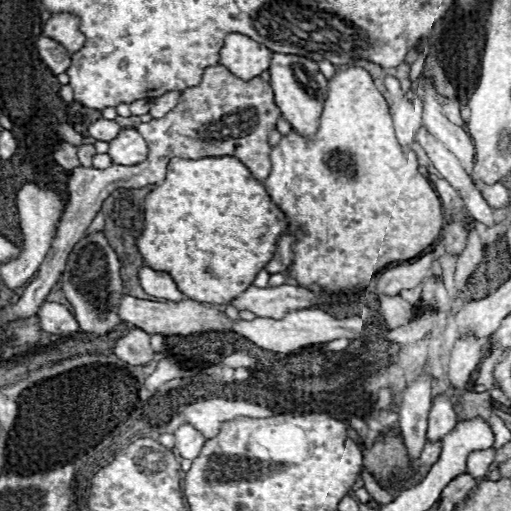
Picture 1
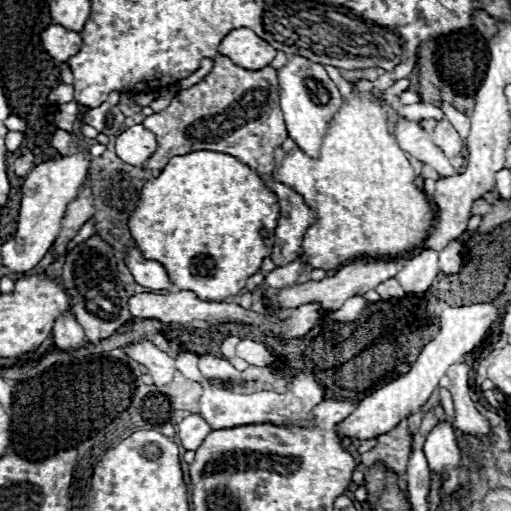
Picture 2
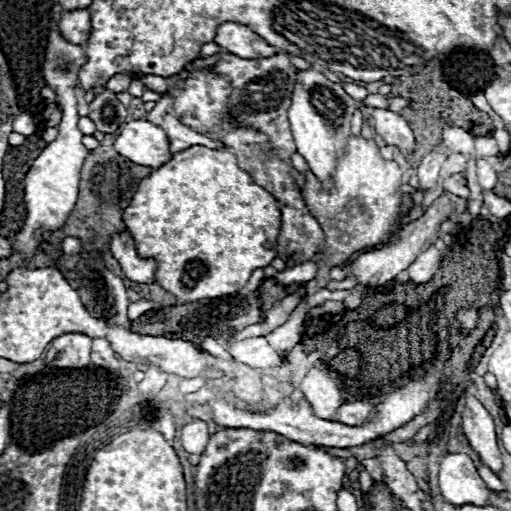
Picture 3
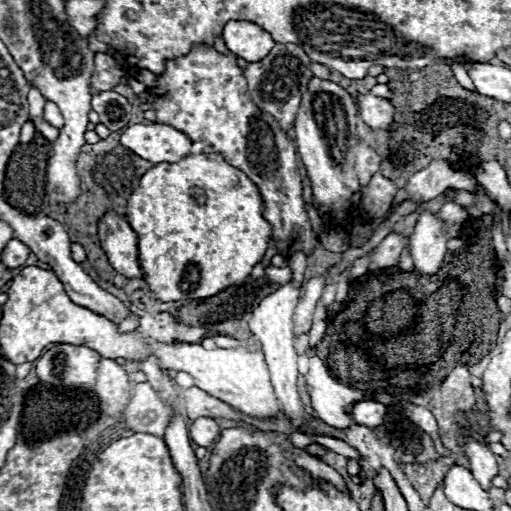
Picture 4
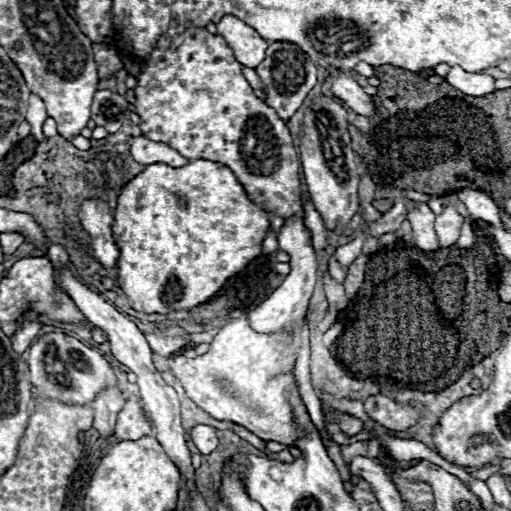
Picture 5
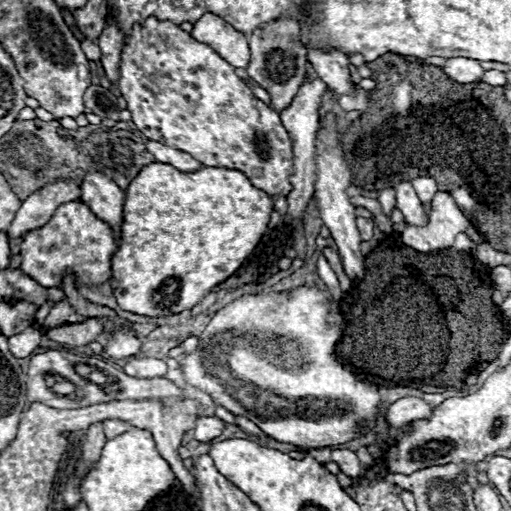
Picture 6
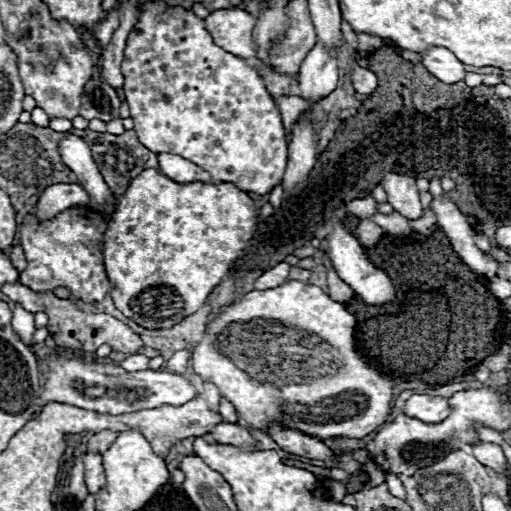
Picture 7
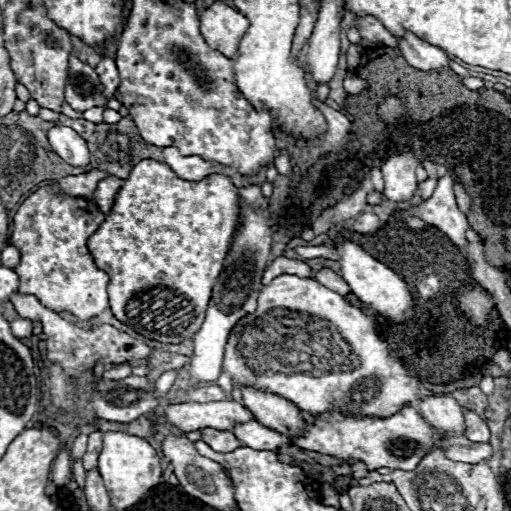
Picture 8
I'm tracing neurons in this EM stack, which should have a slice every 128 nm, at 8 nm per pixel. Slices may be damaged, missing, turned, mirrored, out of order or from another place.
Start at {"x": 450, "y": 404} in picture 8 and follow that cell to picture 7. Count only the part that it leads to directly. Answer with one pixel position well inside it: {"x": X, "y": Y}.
{"x": 431, "y": 409}

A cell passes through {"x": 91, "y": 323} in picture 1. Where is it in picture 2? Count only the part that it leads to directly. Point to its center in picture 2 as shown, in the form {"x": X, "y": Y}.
{"x": 91, "y": 276}

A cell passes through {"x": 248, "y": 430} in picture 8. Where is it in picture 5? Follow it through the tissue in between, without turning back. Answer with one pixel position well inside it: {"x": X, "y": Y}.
{"x": 205, "y": 437}

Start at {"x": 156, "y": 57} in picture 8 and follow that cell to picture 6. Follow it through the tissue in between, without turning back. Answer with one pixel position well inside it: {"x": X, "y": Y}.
{"x": 180, "y": 94}

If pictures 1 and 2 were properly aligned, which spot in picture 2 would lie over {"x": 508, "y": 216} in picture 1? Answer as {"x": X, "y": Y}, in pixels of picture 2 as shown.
{"x": 507, "y": 222}

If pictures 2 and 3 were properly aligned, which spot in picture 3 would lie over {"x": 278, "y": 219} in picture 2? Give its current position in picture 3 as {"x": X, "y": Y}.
{"x": 284, "y": 223}

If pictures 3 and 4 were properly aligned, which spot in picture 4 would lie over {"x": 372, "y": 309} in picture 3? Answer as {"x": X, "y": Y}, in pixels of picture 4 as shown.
{"x": 363, "y": 312}

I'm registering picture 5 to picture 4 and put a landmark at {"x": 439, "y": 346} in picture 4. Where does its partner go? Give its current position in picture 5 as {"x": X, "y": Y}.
{"x": 444, "y": 336}

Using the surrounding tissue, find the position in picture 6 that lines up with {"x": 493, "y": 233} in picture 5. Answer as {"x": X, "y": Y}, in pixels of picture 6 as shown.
{"x": 487, "y": 242}

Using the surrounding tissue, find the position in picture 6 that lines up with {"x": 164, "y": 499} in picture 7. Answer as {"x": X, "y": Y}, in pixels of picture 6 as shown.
{"x": 165, "y": 491}

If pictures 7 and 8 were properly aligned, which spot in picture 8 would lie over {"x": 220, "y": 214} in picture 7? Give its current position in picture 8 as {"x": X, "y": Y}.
{"x": 218, "y": 207}

